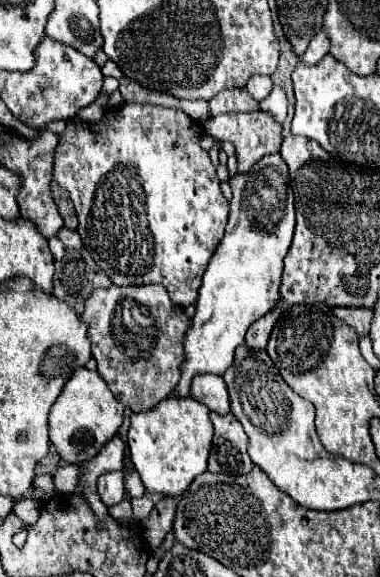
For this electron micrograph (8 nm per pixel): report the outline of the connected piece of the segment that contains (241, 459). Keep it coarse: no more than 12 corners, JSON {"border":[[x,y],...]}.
{"border":[[212,411],[208,471],[248,473],[248,437],[232,413]]}

